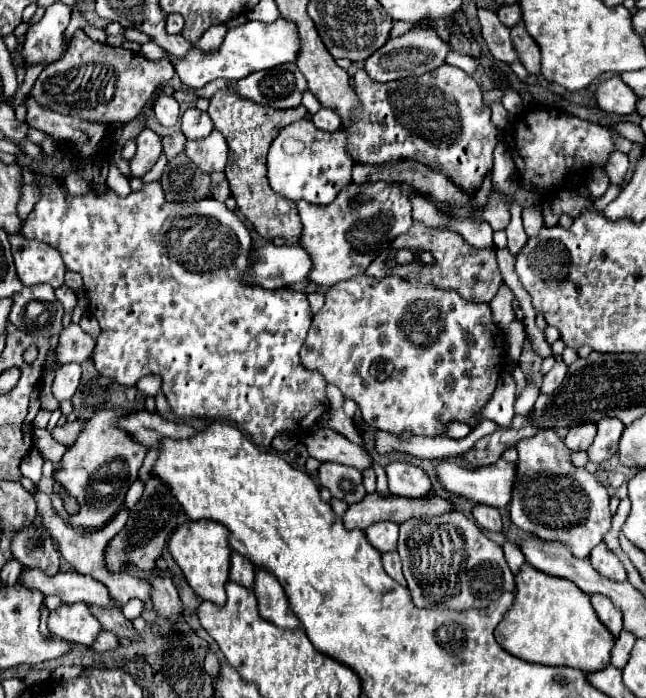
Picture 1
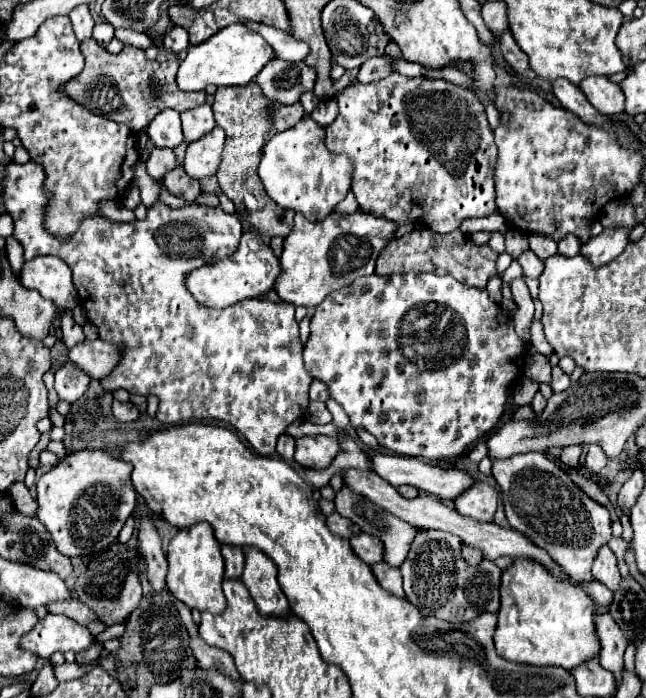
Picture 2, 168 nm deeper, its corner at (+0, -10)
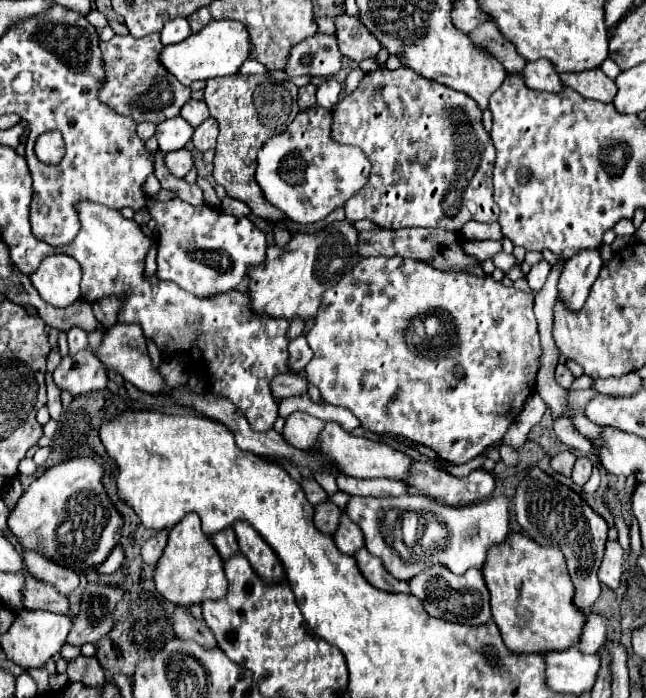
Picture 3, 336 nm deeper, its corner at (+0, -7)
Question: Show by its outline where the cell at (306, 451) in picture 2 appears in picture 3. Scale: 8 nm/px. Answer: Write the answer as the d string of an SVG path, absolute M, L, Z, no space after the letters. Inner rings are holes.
M294 412L292 416L288 416L286 426L282 436L288 440L288 444L292 444L294 448L300 450L310 450L312 446L316 446L320 432L324 428L324 420L314 418L310 414L302 414L302 412Z

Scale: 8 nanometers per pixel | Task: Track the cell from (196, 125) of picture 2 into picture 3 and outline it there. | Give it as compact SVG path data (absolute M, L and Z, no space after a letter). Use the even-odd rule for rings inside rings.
M188 100L182 110L180 110L180 116L190 124L190 126L200 126L210 114L208 114L208 106L204 102L198 102L198 100Z

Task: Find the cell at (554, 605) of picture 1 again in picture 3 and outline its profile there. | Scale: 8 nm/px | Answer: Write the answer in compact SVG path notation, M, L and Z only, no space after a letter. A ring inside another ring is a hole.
M510 532L508 540L488 550L482 566L486 586L490 590L492 620L502 632L502 640L516 654L562 652L580 642L586 614L576 608L572 596L574 586L568 576L564 556L558 548L538 546L520 532Z

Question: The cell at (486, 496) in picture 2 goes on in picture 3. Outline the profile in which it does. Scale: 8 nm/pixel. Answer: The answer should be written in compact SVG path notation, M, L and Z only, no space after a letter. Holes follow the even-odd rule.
M416 460L414 464L408 486L414 486L422 494L440 500L442 504L474 504L482 498L490 498L494 492L494 478L486 470L474 470L464 478L456 478L450 472L438 470L424 460Z

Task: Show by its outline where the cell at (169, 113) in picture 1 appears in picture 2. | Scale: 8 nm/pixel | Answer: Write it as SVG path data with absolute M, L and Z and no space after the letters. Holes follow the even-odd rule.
M162 111L154 117L154 121L146 127L146 133L154 147L178 147L184 141L182 125L180 125L180 113L178 111Z

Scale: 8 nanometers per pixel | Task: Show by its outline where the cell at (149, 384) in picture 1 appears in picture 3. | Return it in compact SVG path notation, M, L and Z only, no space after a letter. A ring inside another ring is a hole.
M90 350L62 358L58 368L52 372L52 378L60 390L70 392L72 396L102 390L108 384L104 366Z

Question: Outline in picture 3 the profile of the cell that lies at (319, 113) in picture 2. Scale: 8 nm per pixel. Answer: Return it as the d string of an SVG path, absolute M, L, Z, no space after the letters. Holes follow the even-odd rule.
M324 80L316 92L318 106L332 110L336 106L336 102L340 100L340 94L342 94L342 86L336 80Z

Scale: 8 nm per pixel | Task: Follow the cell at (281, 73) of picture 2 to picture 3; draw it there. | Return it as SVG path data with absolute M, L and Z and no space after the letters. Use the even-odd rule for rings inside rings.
M314 34L304 42L296 44L288 54L284 72L286 76L332 76L340 70L340 50L336 36Z

